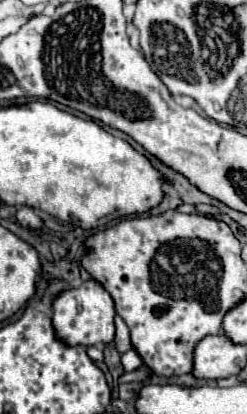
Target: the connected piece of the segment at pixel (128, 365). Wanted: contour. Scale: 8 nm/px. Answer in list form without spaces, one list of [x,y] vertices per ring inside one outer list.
[[[131,348],[121,355],[121,364],[125,372],[131,372],[136,368],[139,368],[143,364],[143,361],[139,354],[133,348]]]

